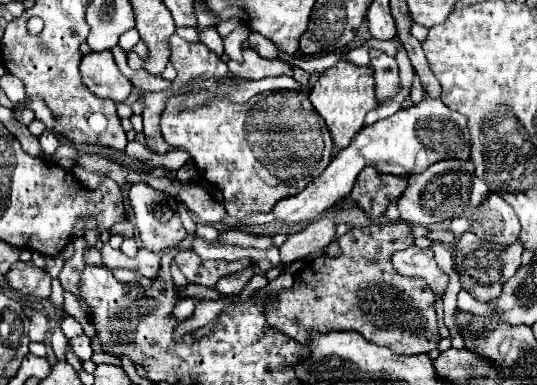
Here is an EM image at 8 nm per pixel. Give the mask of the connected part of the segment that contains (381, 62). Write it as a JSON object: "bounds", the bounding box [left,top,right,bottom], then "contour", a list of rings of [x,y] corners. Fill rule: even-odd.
{"bounds":[370,50,400,102],"contour":[[[370,50],[370,66],[374,68],[378,102],[384,102],[386,98],[396,96],[396,92],[400,92],[396,60],[392,56],[384,54],[382,50]]]}

